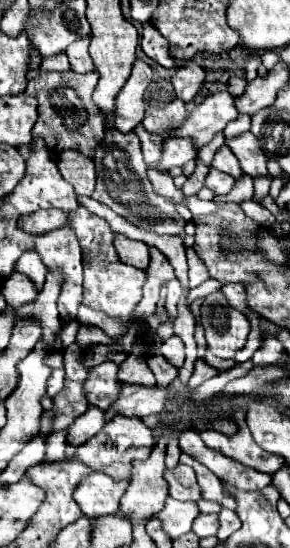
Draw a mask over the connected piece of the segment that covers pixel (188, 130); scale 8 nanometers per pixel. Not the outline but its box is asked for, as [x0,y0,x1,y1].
[167,92,239,148]

